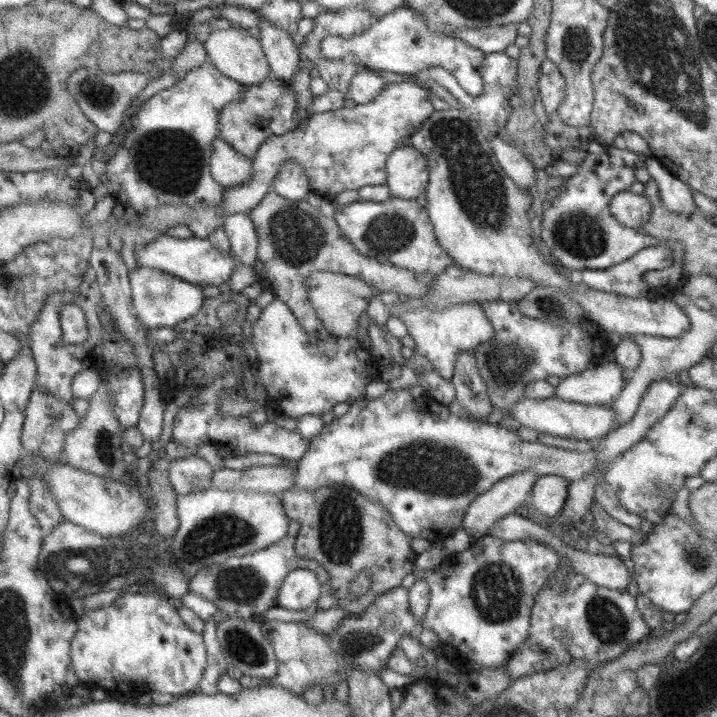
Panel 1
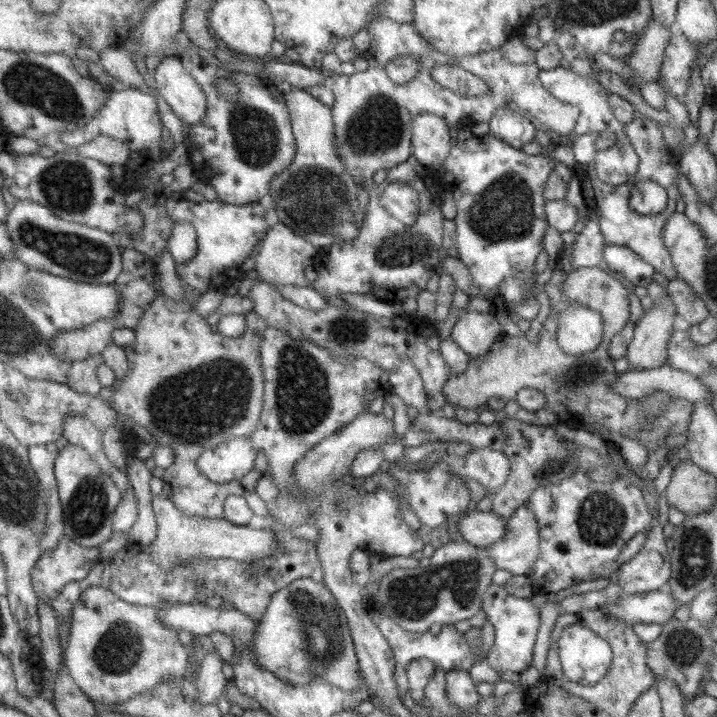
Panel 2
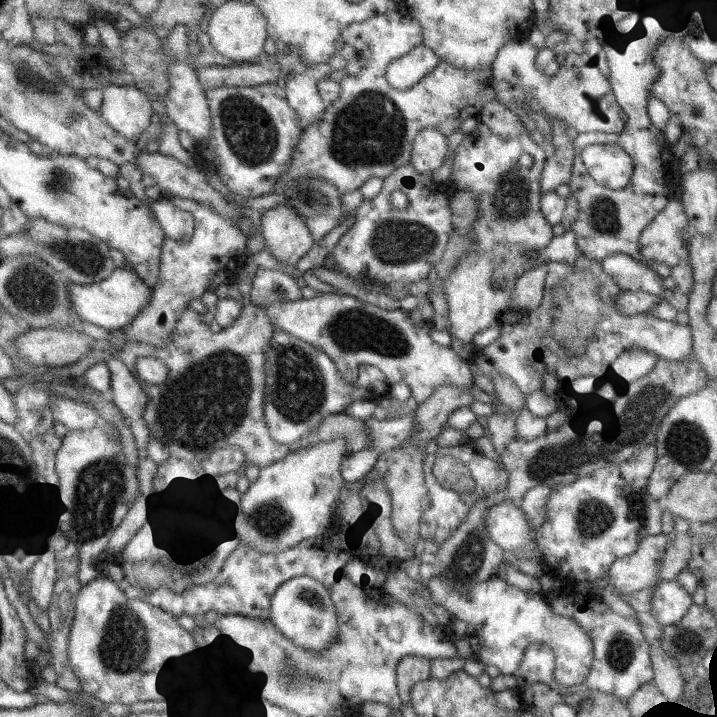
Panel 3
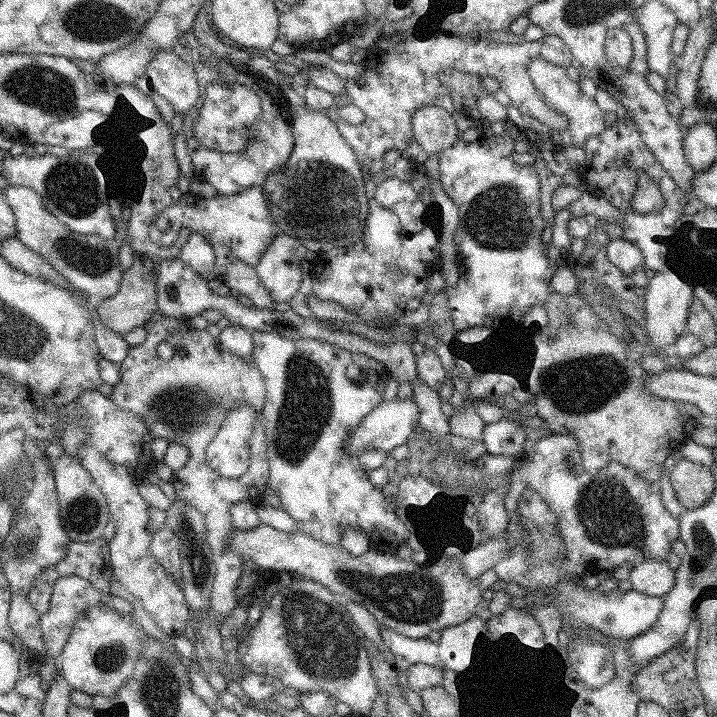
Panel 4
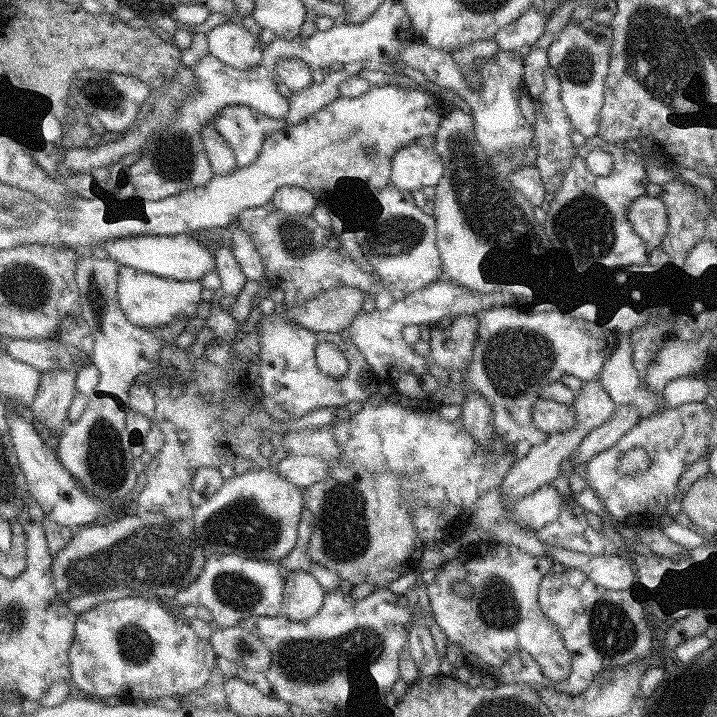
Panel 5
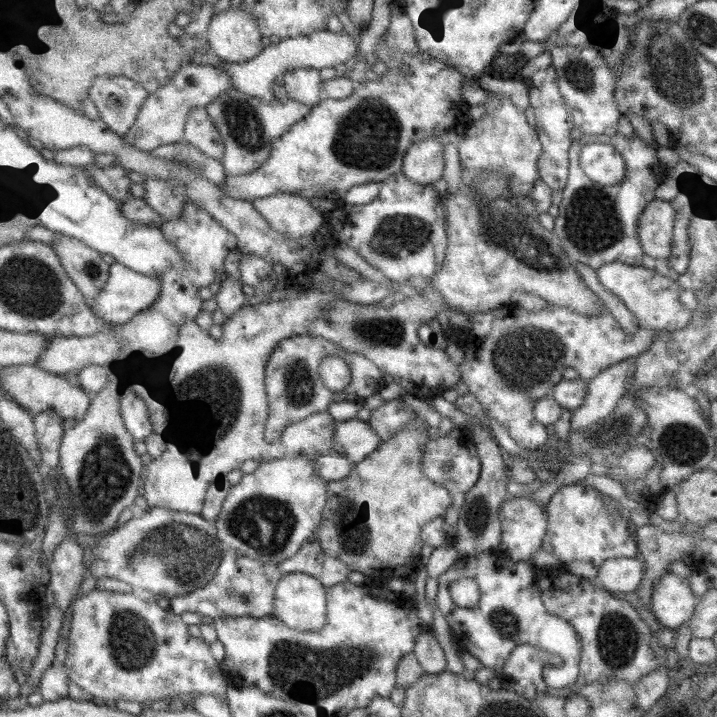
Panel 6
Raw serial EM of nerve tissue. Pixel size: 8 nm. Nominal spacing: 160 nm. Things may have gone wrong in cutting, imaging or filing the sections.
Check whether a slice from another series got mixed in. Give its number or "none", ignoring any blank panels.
none

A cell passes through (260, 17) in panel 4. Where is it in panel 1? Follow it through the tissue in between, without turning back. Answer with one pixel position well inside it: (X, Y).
(240, 56)

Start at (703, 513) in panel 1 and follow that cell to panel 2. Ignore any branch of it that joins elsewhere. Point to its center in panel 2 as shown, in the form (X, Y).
(692, 490)

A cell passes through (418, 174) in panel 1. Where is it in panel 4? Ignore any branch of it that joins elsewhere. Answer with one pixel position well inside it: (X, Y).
(434, 130)

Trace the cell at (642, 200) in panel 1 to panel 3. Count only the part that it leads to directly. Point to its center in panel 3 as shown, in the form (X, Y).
(661, 241)

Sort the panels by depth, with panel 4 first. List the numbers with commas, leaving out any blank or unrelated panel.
4, 2, 3, 6, 5, 1

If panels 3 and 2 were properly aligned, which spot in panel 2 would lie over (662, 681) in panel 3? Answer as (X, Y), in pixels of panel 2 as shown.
(662, 681)

